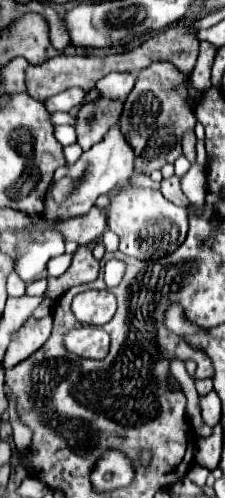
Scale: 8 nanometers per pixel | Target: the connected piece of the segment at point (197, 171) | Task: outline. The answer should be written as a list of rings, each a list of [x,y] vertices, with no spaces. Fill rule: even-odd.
[[[197,141],[197,159],[195,163],[191,165],[191,169],[187,171],[187,175],[181,179],[181,187],[183,187],[183,193],[185,197],[197,207],[201,209],[203,203],[205,203],[205,195],[207,195],[207,181],[205,181],[205,165],[207,165],[207,155],[203,151],[203,141]]]

